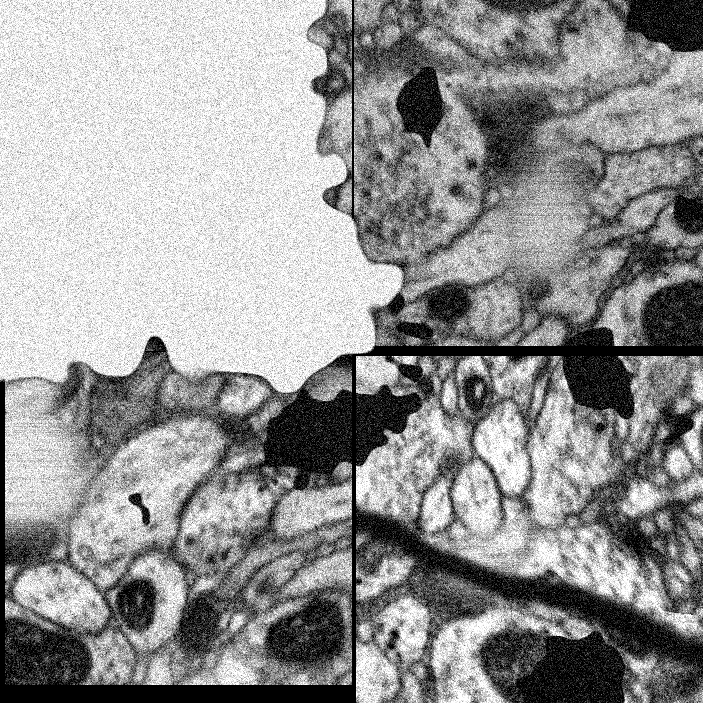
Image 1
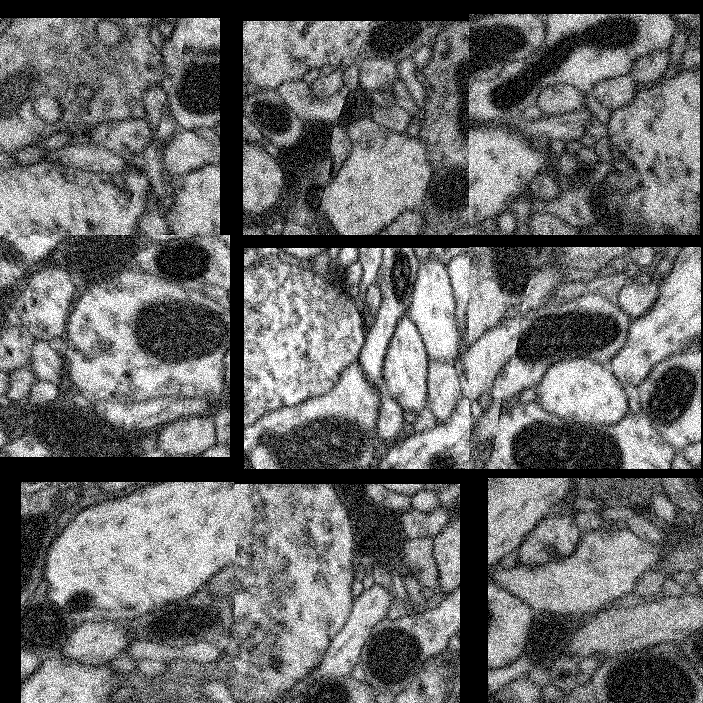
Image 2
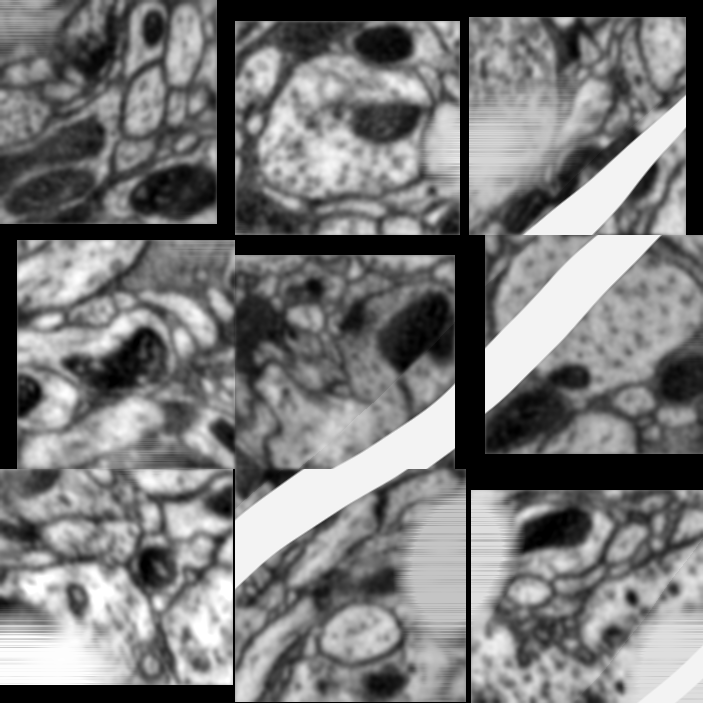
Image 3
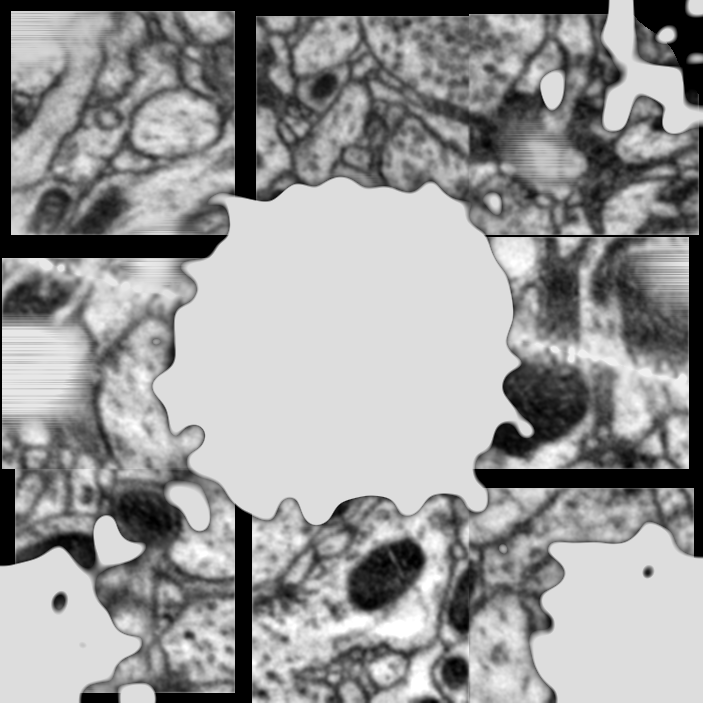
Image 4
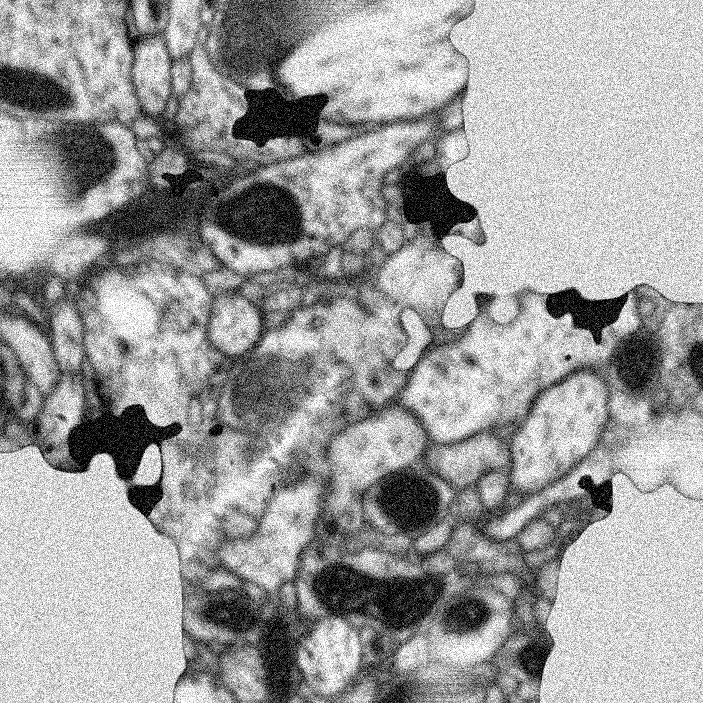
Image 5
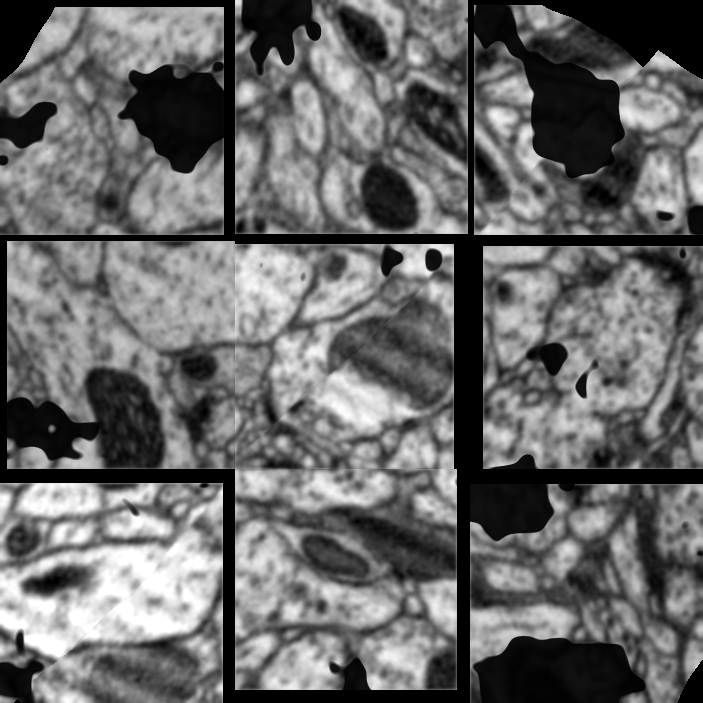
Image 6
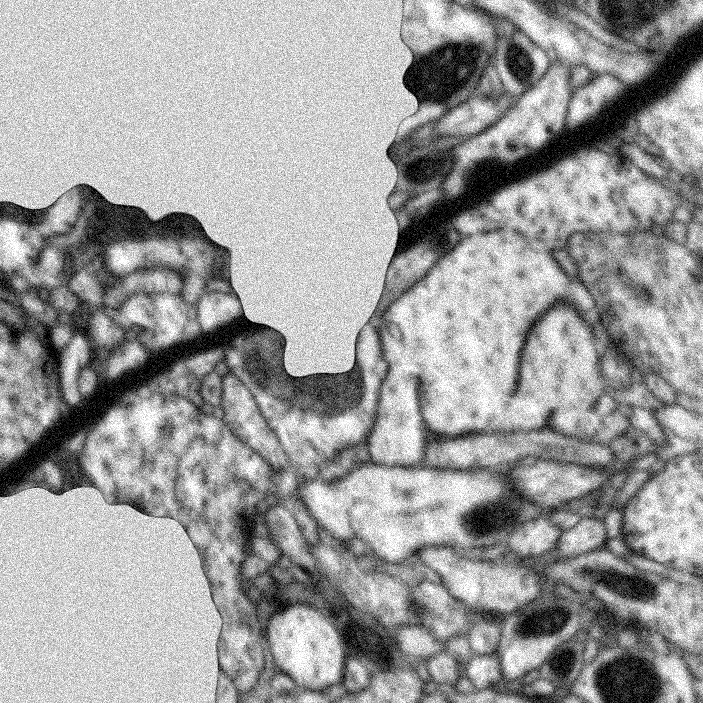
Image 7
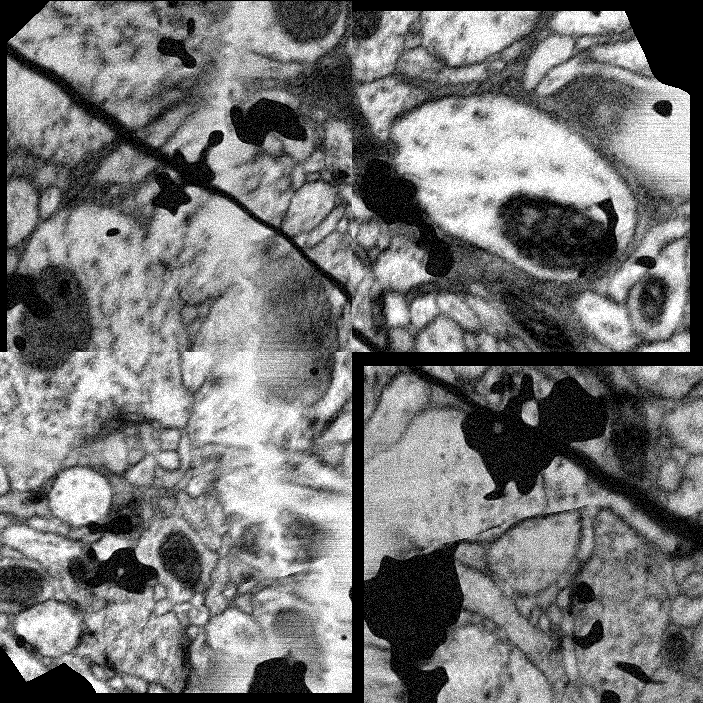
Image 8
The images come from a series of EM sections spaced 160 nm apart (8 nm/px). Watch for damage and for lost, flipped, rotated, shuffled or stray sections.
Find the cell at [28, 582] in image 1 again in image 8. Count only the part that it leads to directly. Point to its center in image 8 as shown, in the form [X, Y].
[81, 498]

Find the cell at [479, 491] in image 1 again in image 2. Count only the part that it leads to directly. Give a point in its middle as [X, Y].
[405, 374]

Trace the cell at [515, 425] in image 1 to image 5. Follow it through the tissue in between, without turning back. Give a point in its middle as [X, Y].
[184, 15]

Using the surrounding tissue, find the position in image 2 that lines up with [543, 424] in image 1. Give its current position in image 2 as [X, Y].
[468, 299]

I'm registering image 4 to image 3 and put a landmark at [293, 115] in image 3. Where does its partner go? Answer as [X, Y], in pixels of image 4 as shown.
[528, 227]

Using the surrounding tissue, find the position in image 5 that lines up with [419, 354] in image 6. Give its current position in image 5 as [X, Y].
[268, 398]

